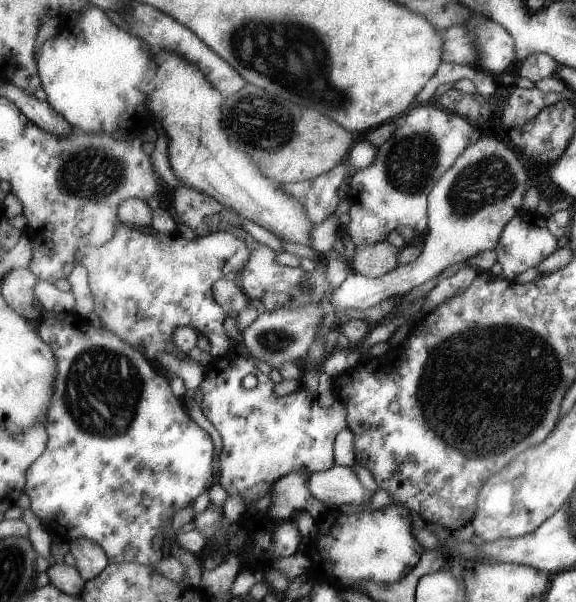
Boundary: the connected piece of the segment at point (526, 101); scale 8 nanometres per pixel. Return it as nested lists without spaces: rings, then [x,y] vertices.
[[[516,86],[507,100],[501,122],[509,131],[535,118],[543,108],[553,102],[555,102],[555,98],[551,92],[543,92],[537,87],[522,89]]]

